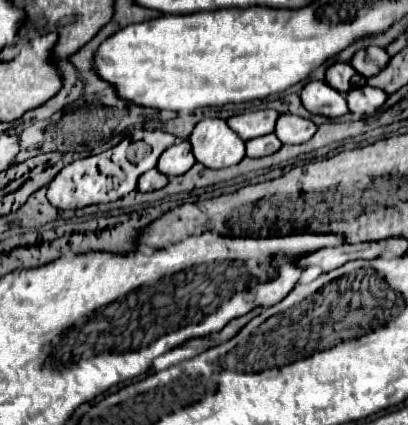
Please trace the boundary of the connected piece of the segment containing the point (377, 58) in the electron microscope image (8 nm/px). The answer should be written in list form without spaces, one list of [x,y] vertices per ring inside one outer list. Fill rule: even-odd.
[[[369,47],[367,51],[359,51],[359,53],[353,57],[351,65],[353,65],[353,69],[357,69],[363,77],[373,77],[373,75],[381,73],[381,71],[387,67],[389,59],[391,59],[391,57],[387,55],[385,49]]]

